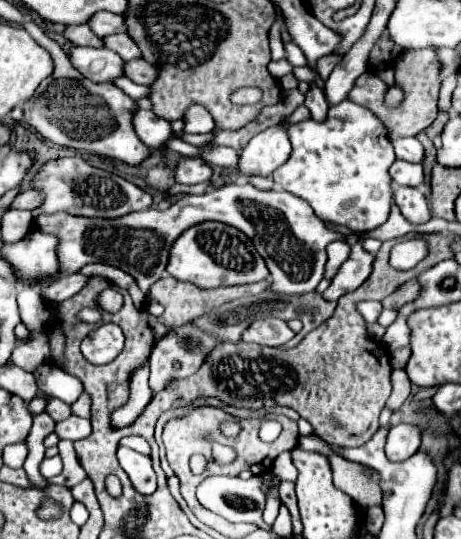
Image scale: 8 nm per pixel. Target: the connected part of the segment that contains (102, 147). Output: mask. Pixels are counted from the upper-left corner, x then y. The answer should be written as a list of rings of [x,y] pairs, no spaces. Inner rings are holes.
[[[27,22],[25,28],[45,50],[51,52],[55,62],[53,76],[43,80],[35,96],[25,102],[25,120],[43,138],[59,146],[109,156],[131,166],[141,164],[149,156],[149,148],[137,138],[133,130],[133,114],[139,110],[135,100],[119,90],[115,84],[93,84],[91,80],[87,80],[79,70],[71,66],[63,48],[55,40],[51,40],[35,22]]]

